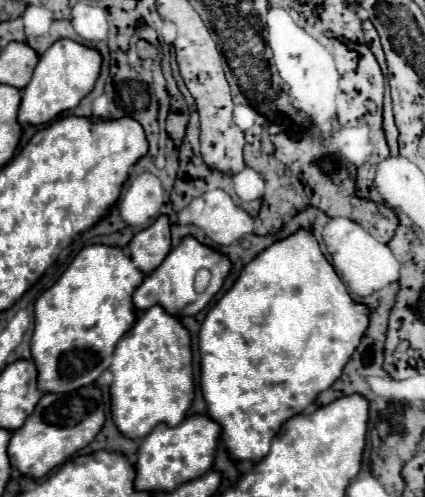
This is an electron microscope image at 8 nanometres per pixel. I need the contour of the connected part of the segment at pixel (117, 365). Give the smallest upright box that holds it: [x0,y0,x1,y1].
[110,305,194,439]

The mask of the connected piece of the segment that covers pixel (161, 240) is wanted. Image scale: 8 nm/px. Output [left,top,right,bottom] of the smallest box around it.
[130,215,170,273]

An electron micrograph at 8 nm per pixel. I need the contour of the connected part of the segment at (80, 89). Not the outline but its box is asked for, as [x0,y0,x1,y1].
[18,39,102,125]

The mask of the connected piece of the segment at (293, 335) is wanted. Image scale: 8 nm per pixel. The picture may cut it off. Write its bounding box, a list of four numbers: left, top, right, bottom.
[200,229,370,461]

